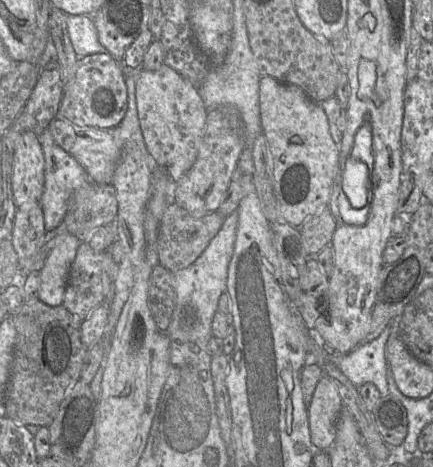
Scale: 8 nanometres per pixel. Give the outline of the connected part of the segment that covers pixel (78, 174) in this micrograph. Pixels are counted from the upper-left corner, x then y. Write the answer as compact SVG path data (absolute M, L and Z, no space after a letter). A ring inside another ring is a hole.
M48 128L38 135L38 140L41 144L45 160L44 190L40 199L40 205L43 210L45 230L51 231L64 221L75 190L83 186L90 179L78 161L55 142Z

